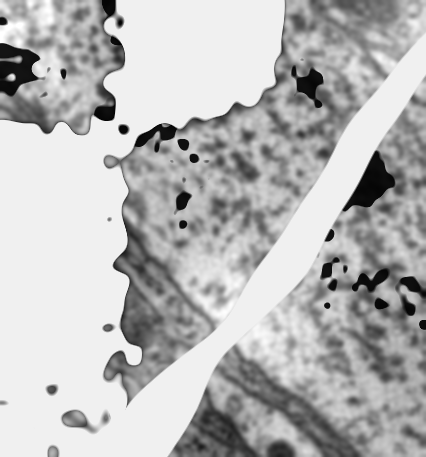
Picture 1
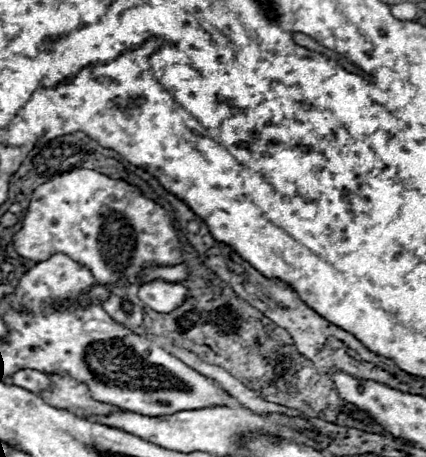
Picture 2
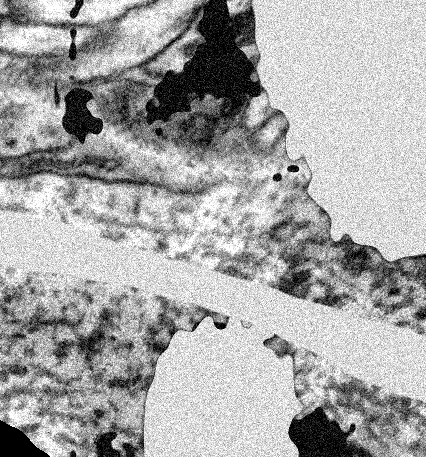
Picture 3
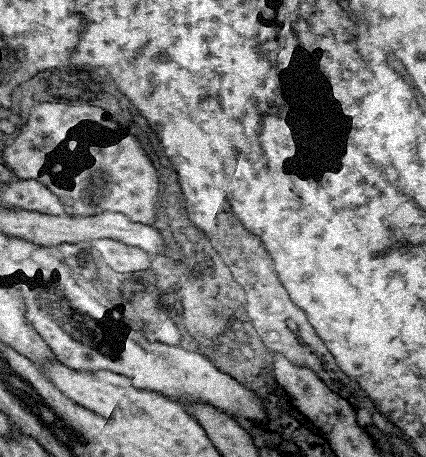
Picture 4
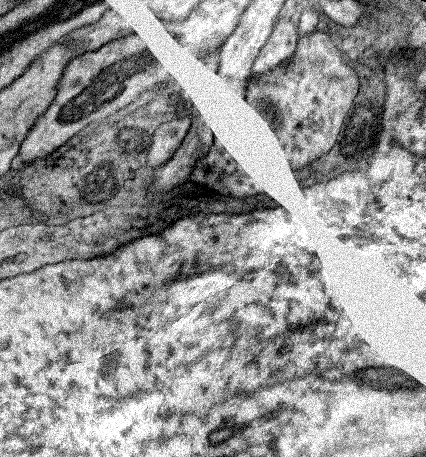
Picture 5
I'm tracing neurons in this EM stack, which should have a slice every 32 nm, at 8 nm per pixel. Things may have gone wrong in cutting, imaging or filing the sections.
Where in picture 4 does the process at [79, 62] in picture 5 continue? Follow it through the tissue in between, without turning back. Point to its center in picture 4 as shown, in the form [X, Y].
[79, 329]

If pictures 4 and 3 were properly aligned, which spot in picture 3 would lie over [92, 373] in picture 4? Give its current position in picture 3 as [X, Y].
[185, 21]

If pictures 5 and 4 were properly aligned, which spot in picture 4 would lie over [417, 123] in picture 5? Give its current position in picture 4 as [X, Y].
[53, 32]

